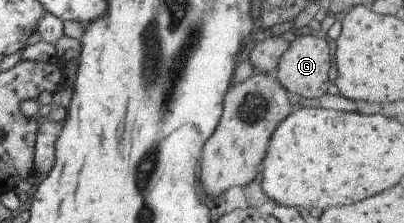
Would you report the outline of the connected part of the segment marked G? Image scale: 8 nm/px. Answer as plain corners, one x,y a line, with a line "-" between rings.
305,34
291,37
288,48
280,55
276,63
277,83
288,93
300,98
317,98
327,93
330,71
330,49
321,36

